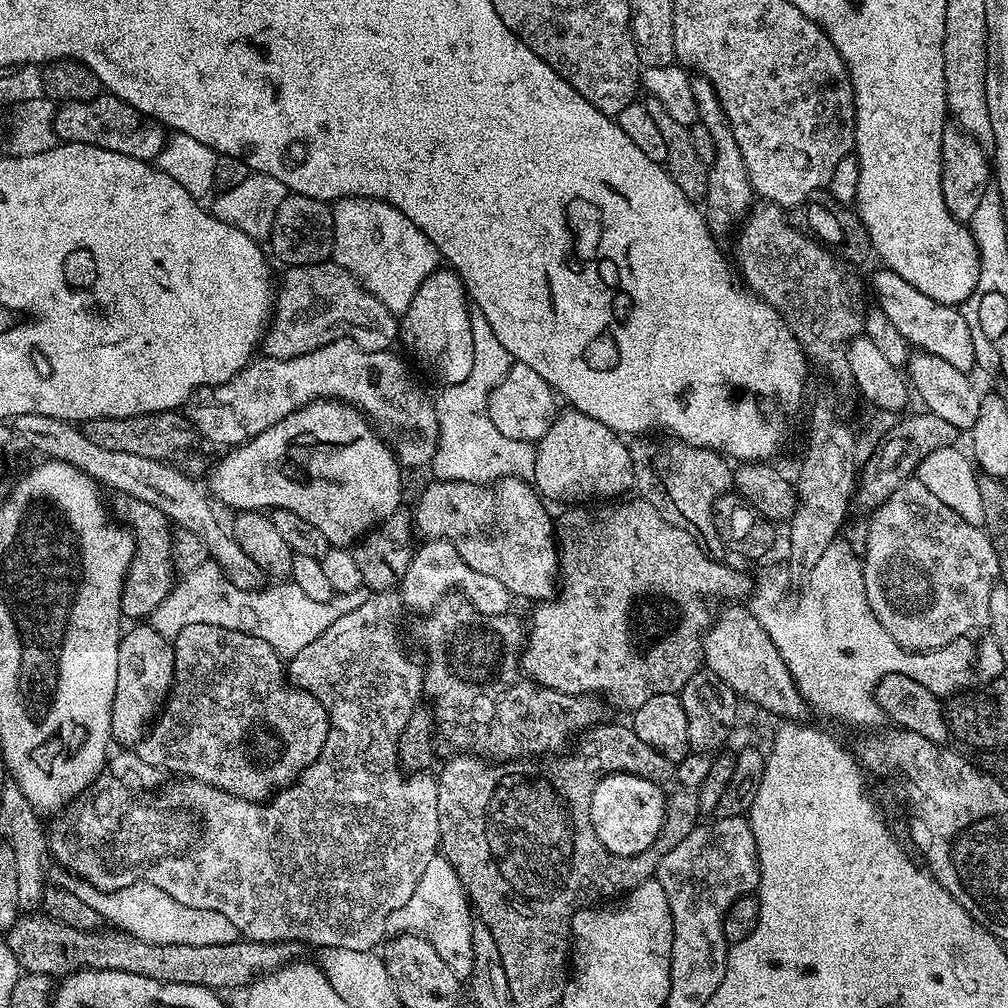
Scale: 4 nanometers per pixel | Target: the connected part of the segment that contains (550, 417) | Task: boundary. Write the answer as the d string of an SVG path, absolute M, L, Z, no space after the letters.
M513 363L488 396L488 414L499 434L506 434L507 438L512 439L539 442L558 415L556 403L558 397L542 374L530 370L530 366L525 364Z

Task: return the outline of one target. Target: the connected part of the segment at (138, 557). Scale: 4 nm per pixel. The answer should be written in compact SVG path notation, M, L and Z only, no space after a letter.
M129 496L121 499L119 519L123 521L132 539L136 541L136 552L128 567L128 573L120 595L121 617L140 622L143 618L151 617L152 611L172 593L174 569L172 566L172 533L173 525L168 516L158 510L158 506L150 506L150 502L142 502Z

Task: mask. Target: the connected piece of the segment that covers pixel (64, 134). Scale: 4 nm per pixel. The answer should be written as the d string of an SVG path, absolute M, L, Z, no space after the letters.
M101 94L92 100L70 100L61 103L53 118L57 141L66 144L89 144L102 150L114 150L130 158L155 161L166 139L164 125L144 116L134 106L122 102L117 96Z

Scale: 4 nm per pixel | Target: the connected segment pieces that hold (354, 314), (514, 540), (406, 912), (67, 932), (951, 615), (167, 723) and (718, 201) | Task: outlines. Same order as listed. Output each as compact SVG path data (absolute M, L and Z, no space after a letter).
M335 262L311 264L301 268L291 266L283 269L284 277L279 277L278 287L274 292L274 307L270 323L262 337L262 348L274 360L289 360L295 356L305 356L335 340L352 340L363 352L386 352L398 340L398 320L378 298L374 298L350 275Z
M506 476L502 480L494 480L491 484L471 484L470 482L456 482L456 483L447 483L447 482L432 482L432 485L429 488L424 488L420 492L420 497L416 500L416 508L414 507L414 528L418 533L421 532L421 537L427 538L429 540L449 540L455 548L458 550L458 554L462 558L462 562L466 562L466 566L470 566L470 570L478 570L478 574L486 574L489 578L498 578L498 582L502 582L502 586L506 586L506 590L510 590L513 594L513 597L519 598L520 596L524 600L532 600L531 602L547 602L557 595L558 592L558 577L560 576L560 554L558 551L558 545L554 535L554 520L550 515L548 517L548 512L543 508L545 505L542 503L542 497L539 492L536 491L535 487L529 481L520 480L517 476Z
M442 854L430 858L426 870L422 870L422 878L418 878L418 886L414 886L414 894L400 908L399 914L393 915L390 924L397 933L409 930L417 936L424 936L438 950L438 955L460 981L467 981L474 966L474 942L472 941L473 915L470 901L464 888L460 885L454 866Z
M21 914L14 922L14 926L7 929L6 939L10 950L16 956L24 972L37 972L43 976L63 978L71 976L73 972L83 972L86 968L94 970L118 970L126 974L138 974L151 980L160 980L164 984L185 984L186 986L206 986L217 990L224 988L240 988L251 985L257 974L273 972L276 968L282 968L297 959L302 952L301 945L295 942L283 944L258 944L250 940L241 939L237 942L225 942L213 944L201 942L198 944L151 944L142 938L132 936L128 932L108 930L104 932L83 932L74 926L66 926L47 914Z
M914 478L902 481L898 490L894 490L884 502L870 513L869 520L872 521L868 524L868 537L864 540L864 552L862 548L866 598L874 618L878 618L878 622L882 622L886 634L890 634L890 638L894 638L894 642L898 642L898 646L908 649L909 652L936 652L942 646L955 640L965 639L969 634L972 634L968 632L976 632L979 628L981 630L987 629L990 594L995 590L1000 579L1000 567L998 566L998 554L994 554L994 546L990 542L988 533L981 525L966 522L966 518L954 514L954 510L950 510L950 506L946 506L946 502L941 502L934 494L930 494L930 490L926 490L926 486L922 486L922 482L918 482Z
M198 622L194 626L186 626L174 638L172 645L174 650L174 678L172 679L172 691L169 692L167 701L159 713L158 719L151 725L150 731L138 745L138 751L142 762L150 762L150 766L158 766L165 773L181 772L181 777L192 782L209 784L215 788L226 790L243 800L264 802L276 795L282 788L299 780L301 772L305 772L318 758L317 752L308 752L304 744L292 744L288 740L288 728L280 724L280 716L284 712L296 712L296 704L288 704L288 696L304 696L305 688L297 688L286 679L286 664L280 653L270 646L270 642L262 642L262 638L254 638L250 634L242 634L238 630L226 630L222 626L210 626L206 622Z
M696 74L692 76L690 90L694 90L694 103L698 105L700 115L699 123L704 124L710 132L716 151L716 157L708 165L708 192L703 198L703 203L708 204L708 229L712 231L713 236L723 238L731 230L732 224L739 225L748 215L754 203L754 193L752 185L748 182L746 162L742 162L742 150L738 150L738 142L734 142L734 130L726 118L726 110L722 110L714 86L710 86L706 77Z

